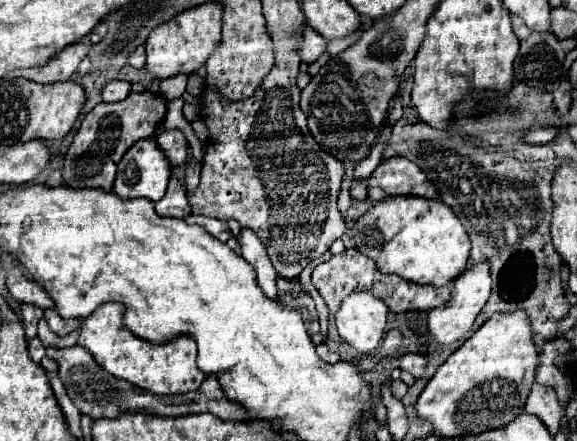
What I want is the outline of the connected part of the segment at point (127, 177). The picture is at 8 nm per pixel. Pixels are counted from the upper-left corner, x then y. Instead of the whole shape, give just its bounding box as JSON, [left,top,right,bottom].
[112,137,172,201]

